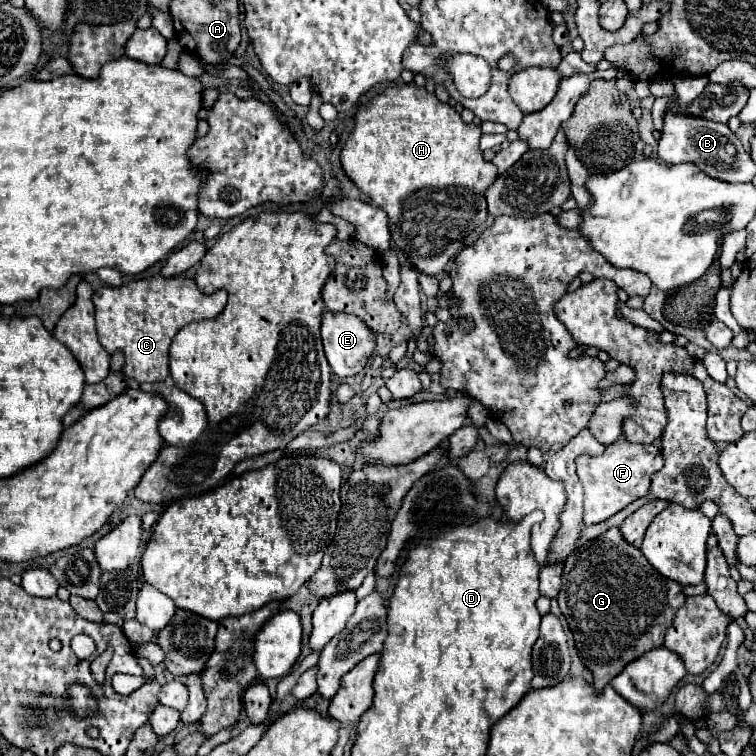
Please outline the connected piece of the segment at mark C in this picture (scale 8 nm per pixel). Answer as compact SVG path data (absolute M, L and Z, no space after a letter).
M156 275L152 279L132 281L132 283L122 285L122 287L100 287L92 295L92 301L94 301L94 307L96 307L96 329L98 329L98 337L100 337L102 347L108 353L122 351L124 353L122 373L126 377L138 381L138 383L164 381L168 377L168 349L170 349L174 335L184 325L188 325L192 321L214 319L224 309L226 299L228 299L228 293L224 289L220 289L212 295L206 295L196 287L196 283L192 279L186 279L186 277L164 279L160 275Z

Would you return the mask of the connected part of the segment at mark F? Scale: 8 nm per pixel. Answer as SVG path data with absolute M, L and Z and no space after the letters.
M618 439L606 447L598 457L580 455L576 459L576 473L584 485L584 525L606 521L632 501L644 497L650 487L650 477L664 465L662 453L656 445L638 445Z

